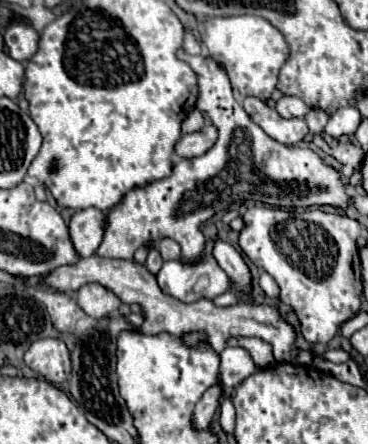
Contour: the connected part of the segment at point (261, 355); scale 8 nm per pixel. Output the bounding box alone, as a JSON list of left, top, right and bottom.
[229,338,275,368]

